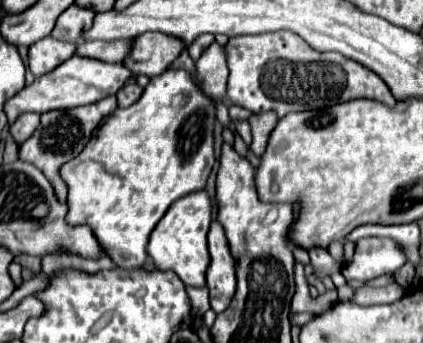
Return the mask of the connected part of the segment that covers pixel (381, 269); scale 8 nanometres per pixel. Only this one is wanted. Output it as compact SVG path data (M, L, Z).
M362 238L356 244L356 252L350 266L344 266L346 280L370 280L386 272L396 272L406 264L406 256L400 246L390 238Z

